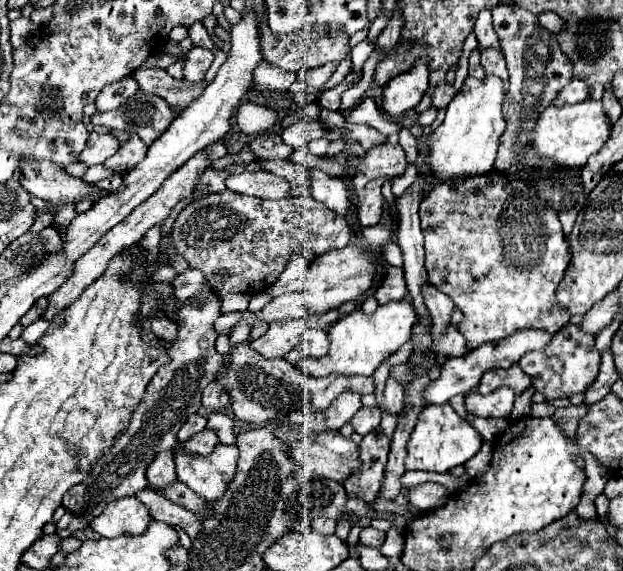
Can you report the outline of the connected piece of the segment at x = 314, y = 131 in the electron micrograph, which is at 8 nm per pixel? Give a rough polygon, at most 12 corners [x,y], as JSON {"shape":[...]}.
{"shape":[[302,120],[284,128],[280,138],[294,150],[324,138],[320,124]]}

